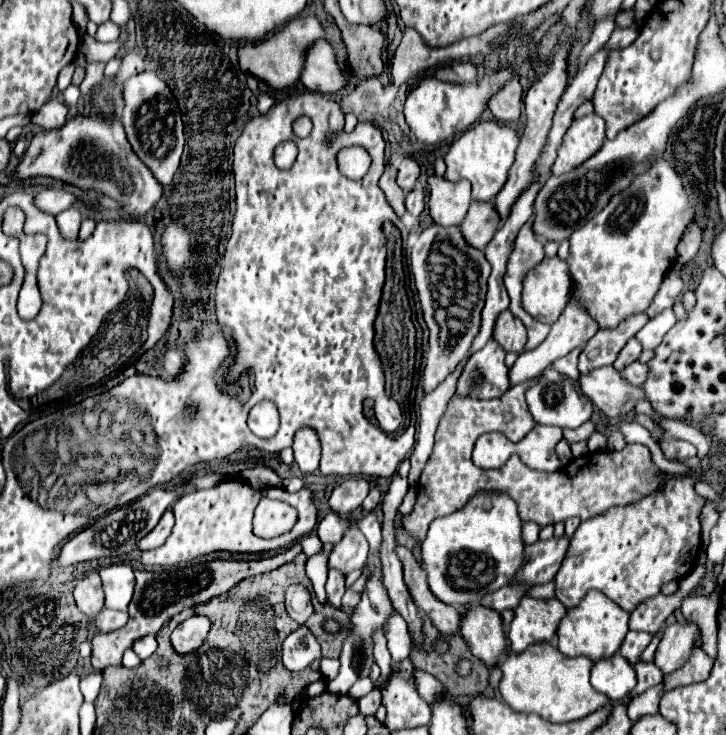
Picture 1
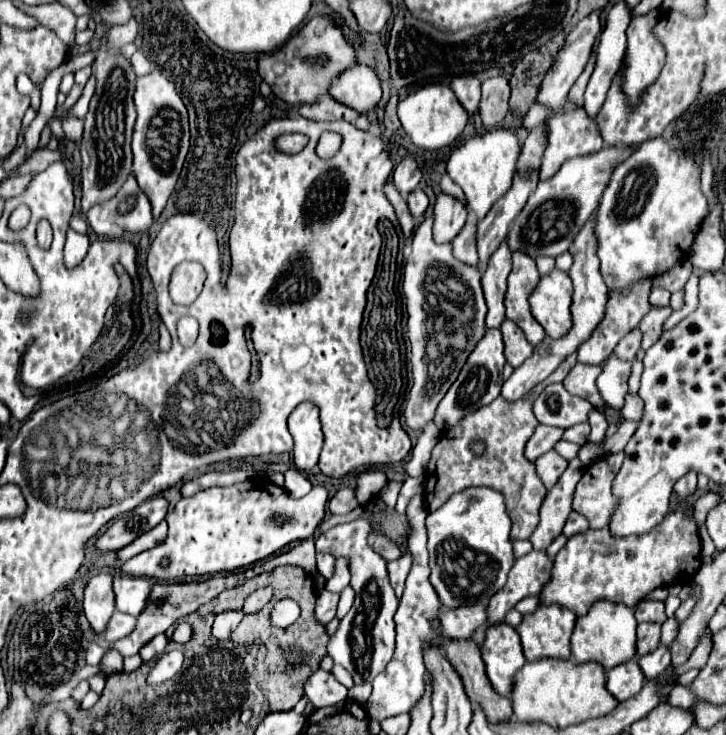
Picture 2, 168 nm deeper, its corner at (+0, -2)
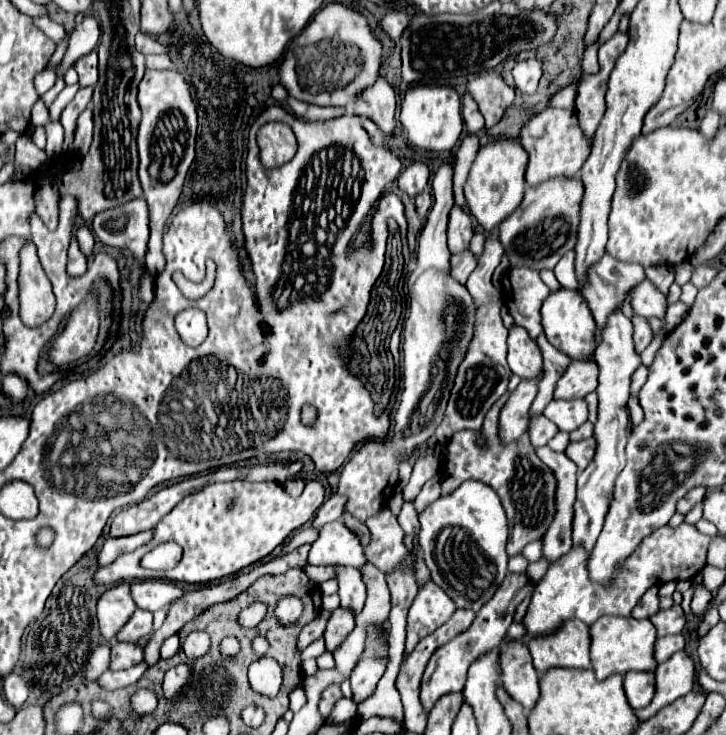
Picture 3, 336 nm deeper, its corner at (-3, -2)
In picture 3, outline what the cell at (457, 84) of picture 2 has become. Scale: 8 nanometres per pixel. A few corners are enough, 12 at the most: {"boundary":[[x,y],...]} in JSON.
{"boundary":[[464,96],[462,118],[470,134],[484,130],[476,102]]}

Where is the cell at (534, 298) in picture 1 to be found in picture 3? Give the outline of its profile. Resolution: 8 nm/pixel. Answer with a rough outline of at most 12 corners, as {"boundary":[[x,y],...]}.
{"boundary":[[578,290],[542,306],[548,342],[570,360],[594,358],[596,322]]}

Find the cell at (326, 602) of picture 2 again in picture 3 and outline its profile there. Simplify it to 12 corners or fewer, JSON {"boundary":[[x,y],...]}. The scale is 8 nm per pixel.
{"boundary":[[322,610],[310,624],[300,630],[296,650],[324,634],[330,614]]}

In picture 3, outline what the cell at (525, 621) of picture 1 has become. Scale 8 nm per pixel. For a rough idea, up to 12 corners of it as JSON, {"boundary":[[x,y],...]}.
{"boundary":[[564,622],[528,644],[538,672],[590,668],[590,628]]}

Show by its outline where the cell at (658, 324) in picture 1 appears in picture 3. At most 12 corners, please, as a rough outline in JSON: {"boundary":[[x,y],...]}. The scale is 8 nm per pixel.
{"boundary":[[648,278],[630,290],[640,316],[664,318],[666,296]]}

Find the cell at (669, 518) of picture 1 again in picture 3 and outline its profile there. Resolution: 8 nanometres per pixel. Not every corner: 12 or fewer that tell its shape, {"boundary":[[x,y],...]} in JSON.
{"boundary":[[654,530],[612,590],[588,582],[570,550],[532,592],[526,640],[566,620],[630,616],[648,586],[690,580],[710,536]]}

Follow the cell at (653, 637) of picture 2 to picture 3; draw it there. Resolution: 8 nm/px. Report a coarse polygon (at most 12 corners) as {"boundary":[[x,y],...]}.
{"boundary":[[682,606],[656,612],[650,622],[658,636],[676,634],[686,624]]}

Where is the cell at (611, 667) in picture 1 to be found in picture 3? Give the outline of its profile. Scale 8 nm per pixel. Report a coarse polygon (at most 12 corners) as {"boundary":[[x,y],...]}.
{"boundary":[[628,672],[624,690],[634,710],[646,708],[656,692],[654,674]]}

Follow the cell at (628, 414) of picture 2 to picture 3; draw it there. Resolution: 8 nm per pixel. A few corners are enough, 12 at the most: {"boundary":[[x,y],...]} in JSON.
{"boundary":[[640,366],[632,374],[632,394],[644,386],[648,366]]}

